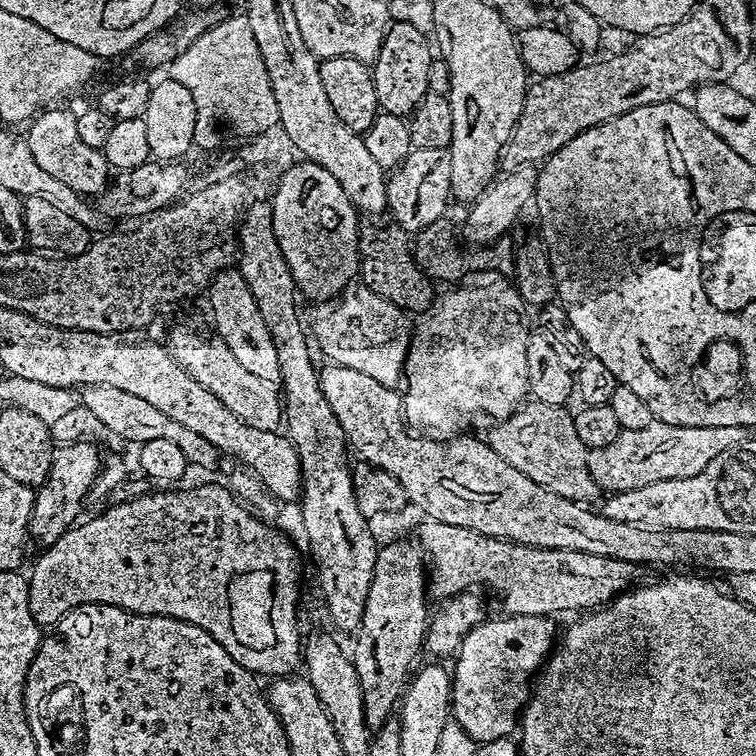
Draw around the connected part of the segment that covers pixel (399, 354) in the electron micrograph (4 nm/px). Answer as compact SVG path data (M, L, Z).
M349 286L345 288L335 303L317 303L320 305L312 312L311 339L319 351L321 348L329 356L327 359L331 363L339 364L341 368L362 370L362 374L370 374L370 378L377 379L387 388L399 389L408 358L408 348L413 342L414 324L412 326L411 322L408 321L409 313L401 305L382 298L382 294L378 294L374 289L367 286L356 287Z

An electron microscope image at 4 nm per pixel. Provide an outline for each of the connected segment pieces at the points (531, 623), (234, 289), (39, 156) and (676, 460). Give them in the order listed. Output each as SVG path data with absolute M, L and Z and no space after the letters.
M501 615L501 620L485 618L475 624L460 647L452 674L452 710L458 727L477 745L511 737L518 717L530 700L528 675L539 669L553 651L556 628L546 616Z
M239 270L218 273L208 300L212 303L212 320L216 323L215 335L221 336L226 346L230 346L234 358L238 358L246 370L258 374L263 380L279 381L280 366L276 347L244 275Z
M52 106L41 111L27 125L27 128L26 137L30 150L36 162L46 172L54 175L59 181L70 186L71 190L80 193L85 198L99 197L100 193L108 187L110 183L108 159L104 157L101 149L82 142L82 138L78 136L78 130L70 123L70 116L68 120L67 114L60 109L60 106Z
M653 422L645 428L623 429L620 437L610 442L610 446L589 451L589 469L597 481L605 480L609 489L618 492L650 486L650 482L682 480L705 470L729 446L743 445L748 435L749 429L734 426L691 428Z

